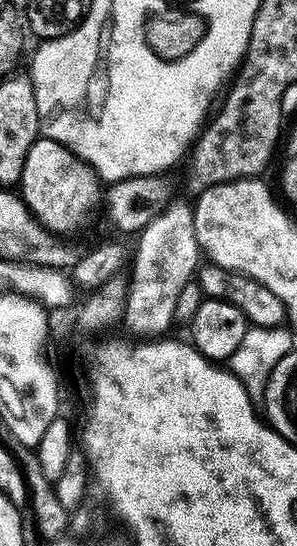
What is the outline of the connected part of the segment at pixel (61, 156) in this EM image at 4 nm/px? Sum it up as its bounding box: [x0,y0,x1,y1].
[21,138,101,234]

